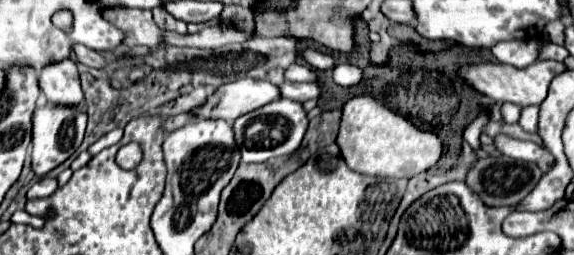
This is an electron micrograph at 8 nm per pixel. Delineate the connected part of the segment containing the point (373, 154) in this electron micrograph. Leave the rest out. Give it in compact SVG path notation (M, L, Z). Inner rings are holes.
M361 95L353 97L343 105L337 145L341 155L357 173L375 177L413 177L433 167L441 157L441 143L433 133L419 131L405 117L393 111L377 111L375 99Z

